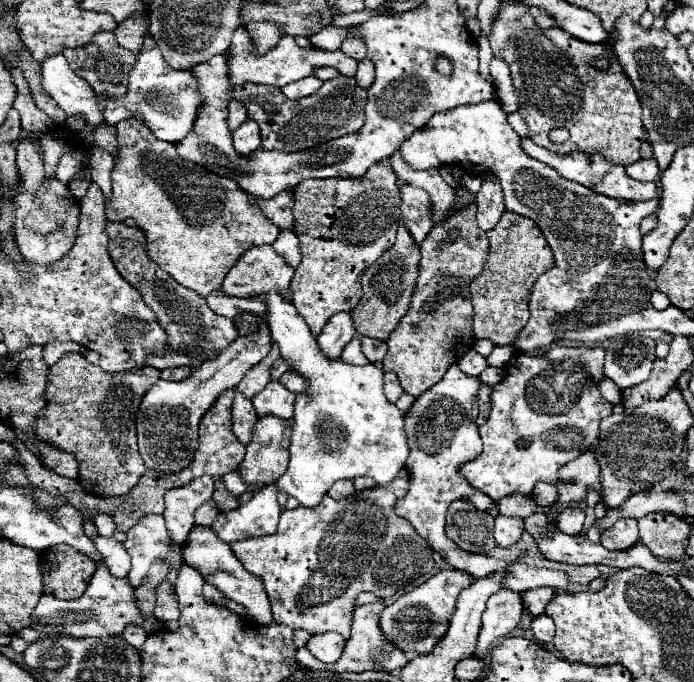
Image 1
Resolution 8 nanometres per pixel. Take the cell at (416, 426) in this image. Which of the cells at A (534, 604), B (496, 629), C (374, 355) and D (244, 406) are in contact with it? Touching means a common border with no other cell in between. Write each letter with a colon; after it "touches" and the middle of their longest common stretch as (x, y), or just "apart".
A: touches (540, 586)
B: touches (513, 590)
C: apart
D: apart

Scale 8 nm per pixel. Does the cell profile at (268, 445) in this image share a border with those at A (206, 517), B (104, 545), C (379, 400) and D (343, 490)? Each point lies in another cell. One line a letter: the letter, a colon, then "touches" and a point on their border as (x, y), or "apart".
A: apart
B: apart
C: touches (288, 458)
D: apart

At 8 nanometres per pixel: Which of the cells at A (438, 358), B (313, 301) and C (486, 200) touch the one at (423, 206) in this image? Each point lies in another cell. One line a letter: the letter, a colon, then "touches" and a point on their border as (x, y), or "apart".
A: touches (427, 235)
B: touches (401, 202)
C: apart

